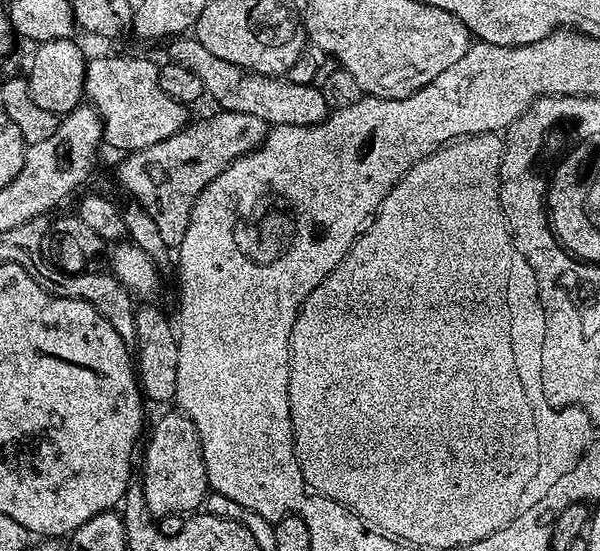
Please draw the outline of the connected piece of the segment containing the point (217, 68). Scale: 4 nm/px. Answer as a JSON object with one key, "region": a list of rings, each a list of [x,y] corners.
{"region":[[[175,37],[169,40],[168,47],[169,62],[200,77],[203,92],[207,96],[211,95],[223,111],[252,113],[252,117],[260,117],[268,125],[280,123],[311,127],[326,119],[326,95],[314,83],[296,85],[296,81],[285,77],[254,75],[236,65],[228,65],[228,61],[220,61],[220,57],[212,57],[212,53],[208,53],[208,49],[204,49],[204,45],[200,45],[200,41],[193,37]]]}

